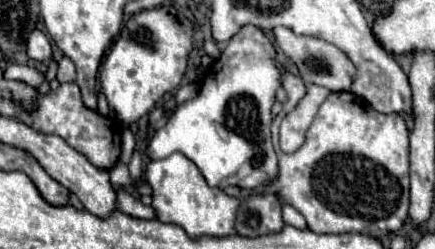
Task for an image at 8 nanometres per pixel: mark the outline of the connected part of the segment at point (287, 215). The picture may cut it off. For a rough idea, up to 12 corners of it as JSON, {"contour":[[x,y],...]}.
{"contour":[[292,205],[282,207],[284,223],[306,229],[304,217]]}

